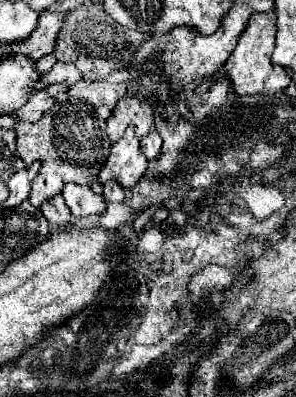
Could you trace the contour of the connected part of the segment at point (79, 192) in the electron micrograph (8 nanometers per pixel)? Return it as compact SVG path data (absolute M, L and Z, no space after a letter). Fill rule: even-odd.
M69 182L63 188L63 200L65 200L65 204L67 204L67 208L71 210L73 216L101 214L107 208L103 196L93 194L89 186L79 186L79 184L73 184L73 182Z

